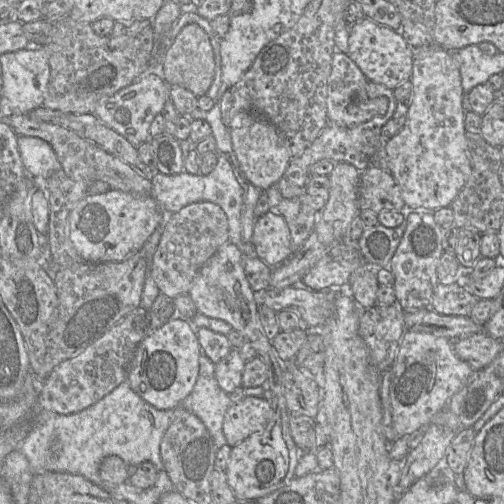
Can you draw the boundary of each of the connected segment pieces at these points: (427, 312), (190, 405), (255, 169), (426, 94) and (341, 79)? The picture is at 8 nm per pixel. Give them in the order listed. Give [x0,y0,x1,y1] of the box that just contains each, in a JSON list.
[[404,307,483,341],[179,351,231,449],[229,111,292,191],[383,47,471,211],[327,51,389,127]]

